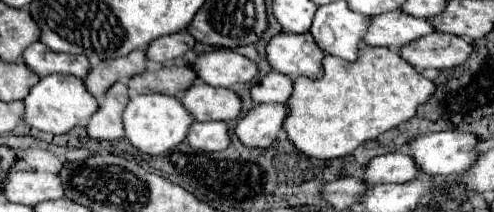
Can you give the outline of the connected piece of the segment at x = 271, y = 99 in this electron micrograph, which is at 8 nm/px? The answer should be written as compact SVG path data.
M272 71L252 87L252 99L256 103L286 103L292 95L292 85L292 77Z

